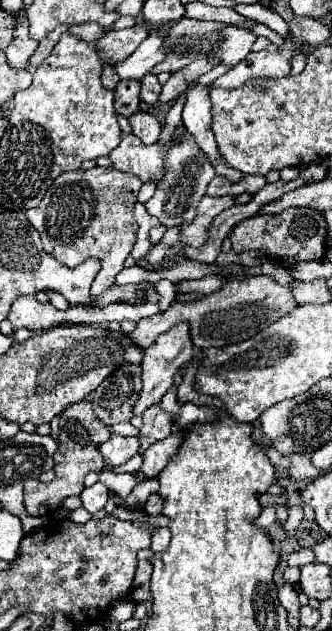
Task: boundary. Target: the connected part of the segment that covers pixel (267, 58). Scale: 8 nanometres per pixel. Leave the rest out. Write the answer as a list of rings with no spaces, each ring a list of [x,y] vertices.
[[[288,42],[282,48],[276,48],[274,44],[270,44],[268,48],[260,50],[260,52],[250,52],[240,64],[236,64],[232,70],[228,70],[224,76],[220,76],[218,80],[214,80],[208,88],[240,88],[250,80],[256,78],[282,78],[290,72],[290,56],[294,52],[298,52],[300,44]]]

